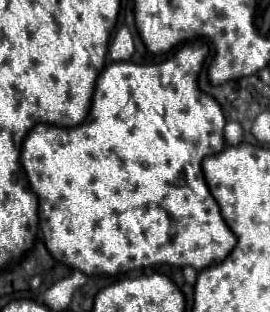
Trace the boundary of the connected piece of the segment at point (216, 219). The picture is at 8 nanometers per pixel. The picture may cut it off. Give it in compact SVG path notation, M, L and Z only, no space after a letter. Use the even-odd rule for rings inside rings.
M207 42L199 44L189 44L179 48L169 60L161 64L133 64L133 62L113 62L107 64L105 70L97 78L95 94L93 94L93 106L87 116L87 120L77 126L77 128L59 128L59 126L49 126L49 124L39 124L35 126L27 138L23 140L21 148L21 164L27 172L29 186L39 198L39 226L45 236L45 246L51 252L51 256L65 266L79 270L87 276L91 274L127 274L131 270L143 268L143 266L155 266L155 264L173 264L173 266L193 266L195 270L209 268L211 264L217 264L225 260L231 250L237 244L237 238L233 232L227 228L227 224L221 218L221 212L217 208L217 202L213 200L207 184L203 184L203 172L201 172L201 160L205 156L213 156L225 148L225 138L223 138L223 128L225 128L225 114L221 104L199 90L197 76L203 68L203 62L209 54Z

